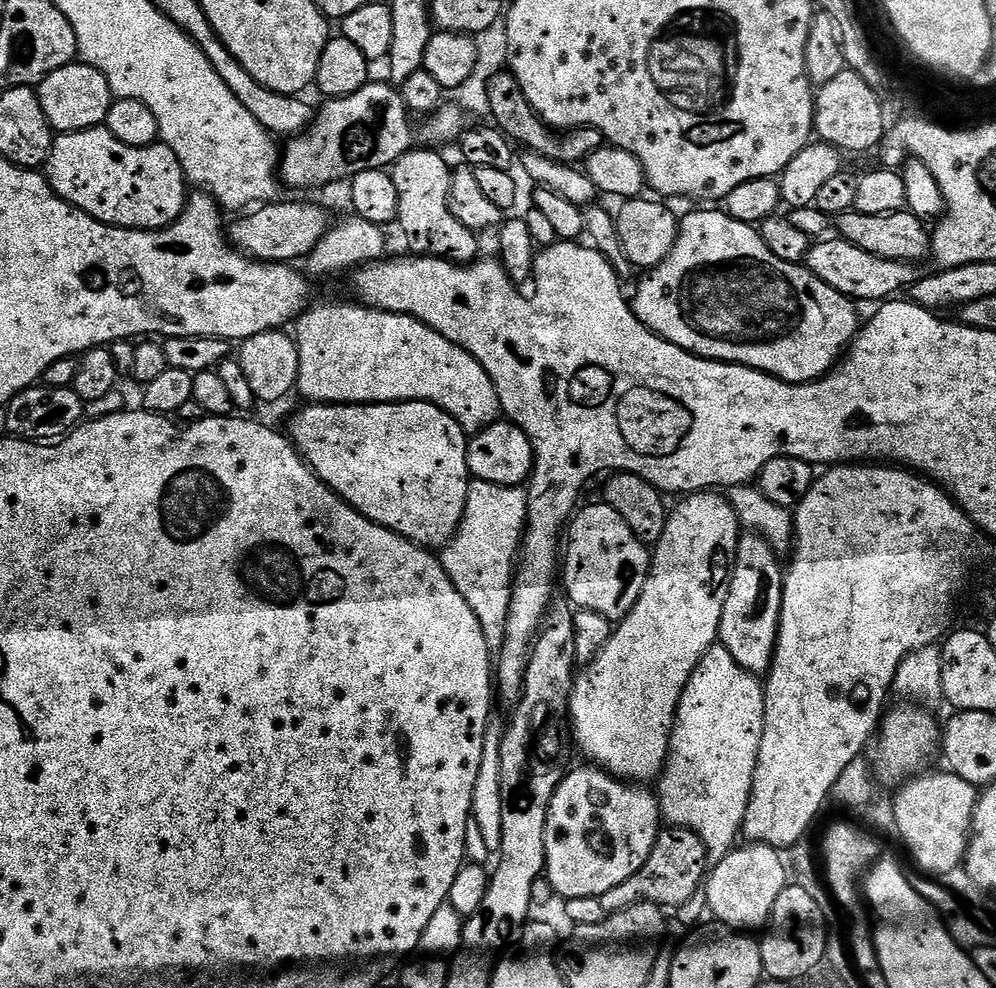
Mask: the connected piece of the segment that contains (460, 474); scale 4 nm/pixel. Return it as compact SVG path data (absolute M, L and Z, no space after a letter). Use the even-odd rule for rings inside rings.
M402 400L399 404L314 404L309 403L292 420L290 439L296 445L296 451L304 457L306 463L312 468L312 473L322 482L330 486L354 510L358 510L366 518L370 518L378 526L388 528L413 540L421 548L429 550L443 549L456 532L456 527L462 522L468 498L468 485L470 473L468 471L468 441L464 436L465 425L459 424L449 412L443 412L437 404L428 404L425 400Z

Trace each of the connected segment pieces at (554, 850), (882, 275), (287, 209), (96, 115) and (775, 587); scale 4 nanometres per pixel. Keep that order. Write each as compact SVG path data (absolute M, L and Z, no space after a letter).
M599 766L576 768L567 773L556 788L546 818L546 858L544 866L553 893L564 900L602 897L614 886L622 886L626 878L638 874L654 850L656 838L662 831L660 802L651 787L640 782L629 782Z
M824 238L813 243L808 252L806 267L818 278L822 278L822 282L834 286L834 290L838 290L843 296L850 296L857 302L863 302L863 300L883 302L903 293L900 292L903 288L904 291L911 289L918 279L915 263L878 258L874 254L866 254L866 250L853 248L849 240L843 238L828 239Z
M296 200L284 203L265 203L247 214L241 215L244 216L241 220L236 220L233 224L231 221L226 232L229 241L245 256L254 260L262 260L270 264L303 261L312 253L314 246L318 246L318 242L322 242L322 238L328 233L330 227L328 212L316 204L299 204Z
M73 62L51 72L38 85L38 95L42 102L42 114L46 114L56 134L101 127L107 121L114 99L103 74L83 62Z
M759 534L741 535L738 546L734 549L734 563L732 566L732 580L728 584L726 606L722 606L722 622L720 623L719 643L724 645L734 660L748 672L757 674L767 673L772 666L772 659L776 653L776 639L780 633L780 611L782 610L782 594L784 593L785 569L780 568L777 549L772 543Z

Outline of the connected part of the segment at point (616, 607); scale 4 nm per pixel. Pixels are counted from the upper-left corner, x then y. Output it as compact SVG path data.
M603 502L583 508L573 515L566 528L562 588L568 591L567 599L577 609L597 612L610 621L619 622L634 610L642 594L642 586L646 586L650 552L632 533L630 526L622 522L622 514L618 514L618 510Z

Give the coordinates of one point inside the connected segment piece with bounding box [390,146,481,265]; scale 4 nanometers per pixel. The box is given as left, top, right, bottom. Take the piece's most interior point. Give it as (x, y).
(422, 178)

